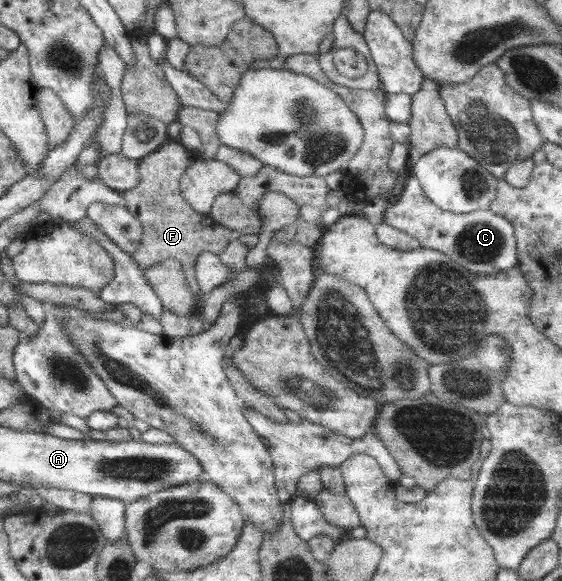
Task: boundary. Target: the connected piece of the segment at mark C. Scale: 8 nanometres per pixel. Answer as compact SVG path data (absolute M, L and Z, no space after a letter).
M408 177L406 188L395 203L388 204L383 222L419 241L422 247L444 253L465 267L470 274L496 275L517 264L517 239L514 226L491 210L451 213L434 205L424 193L418 179Z

